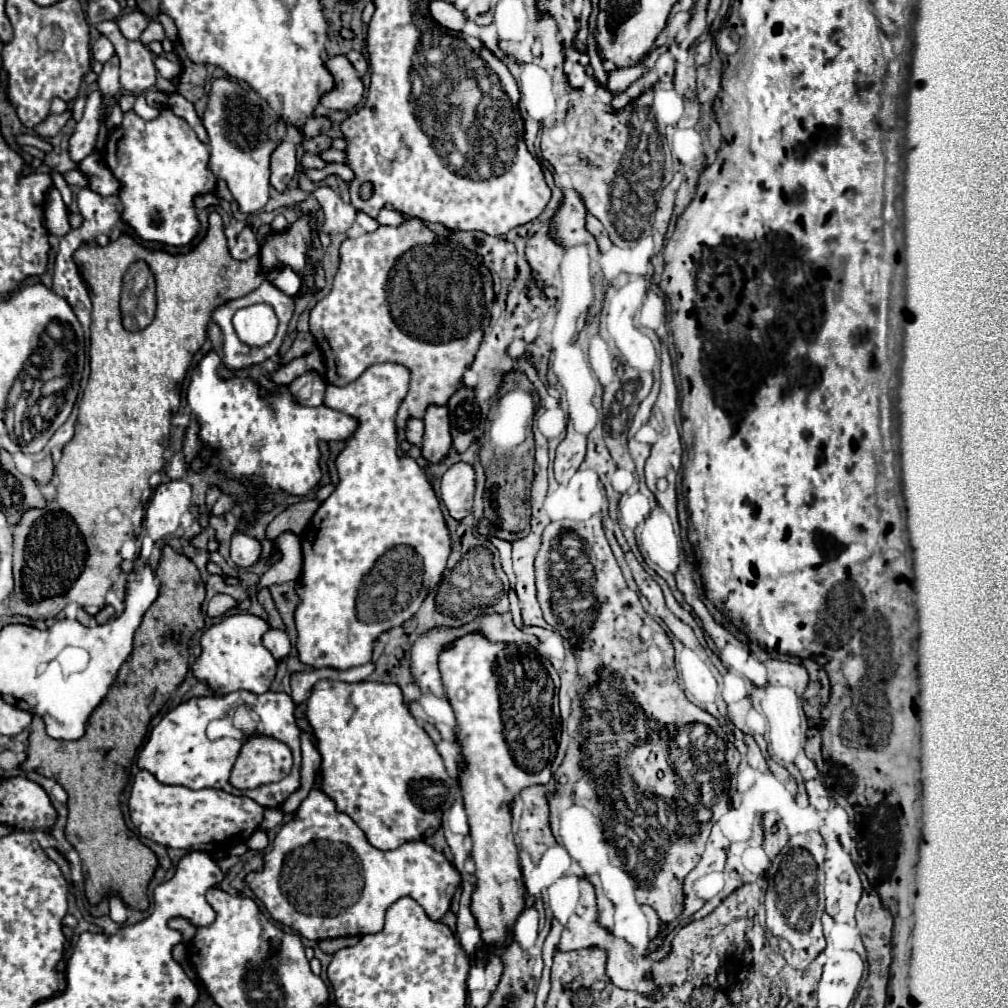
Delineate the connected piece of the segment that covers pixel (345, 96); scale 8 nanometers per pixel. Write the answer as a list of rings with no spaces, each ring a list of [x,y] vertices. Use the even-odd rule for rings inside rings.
[[[333,56],[325,62],[325,68],[331,72],[333,76],[333,90],[325,92],[321,96],[321,104],[329,110],[351,110],[359,104],[359,100],[363,98],[363,82],[357,76],[355,68],[351,66],[351,62],[345,56]]]

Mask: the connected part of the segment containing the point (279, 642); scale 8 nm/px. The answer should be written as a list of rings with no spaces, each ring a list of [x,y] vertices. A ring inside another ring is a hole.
[[[269,628],[265,634],[263,634],[263,646],[277,658],[285,658],[289,652],[291,652],[291,642],[289,642],[289,636],[285,630],[281,628]]]

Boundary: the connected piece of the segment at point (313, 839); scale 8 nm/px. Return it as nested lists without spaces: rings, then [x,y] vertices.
[[[321,776],[317,778],[315,788],[297,808],[297,814],[287,822],[281,832],[275,836],[273,848],[265,852],[265,866],[261,872],[249,872],[245,876],[245,886],[265,904],[267,912],[281,924],[297,930],[307,940],[325,940],[339,936],[365,936],[377,934],[383,930],[385,910],[403,896],[413,898],[429,918],[441,920],[449,910],[455,888],[461,882],[459,872],[453,864],[441,854],[435,852],[425,842],[407,842],[393,852],[377,850],[369,844],[365,832],[347,816],[335,810],[331,798],[319,790]]]

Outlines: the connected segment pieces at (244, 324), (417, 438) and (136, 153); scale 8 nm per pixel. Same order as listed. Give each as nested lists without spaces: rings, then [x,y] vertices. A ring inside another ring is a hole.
[[[253,304],[235,312],[232,319],[237,336],[249,346],[263,346],[275,338],[277,316],[269,304]]]
[[[411,418],[407,422],[407,434],[405,434],[407,442],[415,444],[415,446],[421,446],[421,438],[423,438],[423,422],[417,420],[417,418]]]
[[[161,108],[159,116],[153,120],[143,120],[133,110],[123,112],[123,122],[119,128],[113,128],[107,144],[105,144],[105,164],[119,180],[119,214],[121,220],[135,230],[141,240],[161,242],[167,246],[187,246],[199,234],[201,222],[197,218],[195,198],[209,194],[215,190],[215,174],[207,168],[209,162],[209,146],[201,142],[195,130],[179,116],[171,112],[171,108]]]

